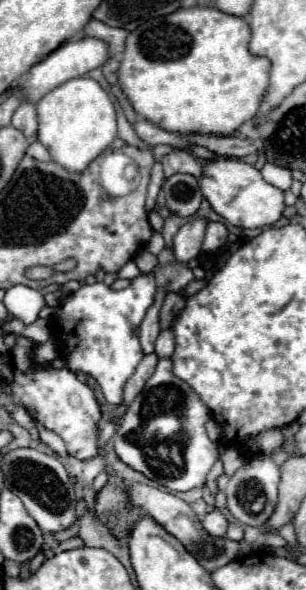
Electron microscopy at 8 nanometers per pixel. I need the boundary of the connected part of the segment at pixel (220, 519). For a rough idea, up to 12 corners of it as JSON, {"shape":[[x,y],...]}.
{"shape":[[219,509],[203,519],[203,529],[209,535],[225,537],[227,519]]}

